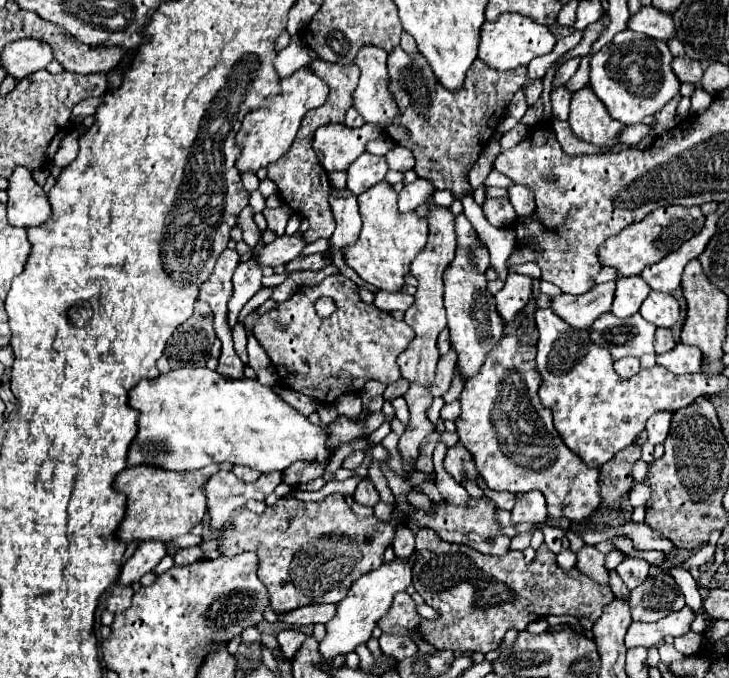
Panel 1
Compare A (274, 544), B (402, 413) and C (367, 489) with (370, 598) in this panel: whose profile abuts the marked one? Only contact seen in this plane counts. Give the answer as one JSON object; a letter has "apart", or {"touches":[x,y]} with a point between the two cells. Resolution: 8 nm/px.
{"A":{"touches":[356,580]},"B":"apart","C":"apart"}

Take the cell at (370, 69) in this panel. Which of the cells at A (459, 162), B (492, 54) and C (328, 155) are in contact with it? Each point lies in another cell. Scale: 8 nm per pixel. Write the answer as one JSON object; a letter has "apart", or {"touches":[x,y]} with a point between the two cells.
{"A":{"touches":[392,94]},"B":"apart","C":{"touches":[375,124]}}

